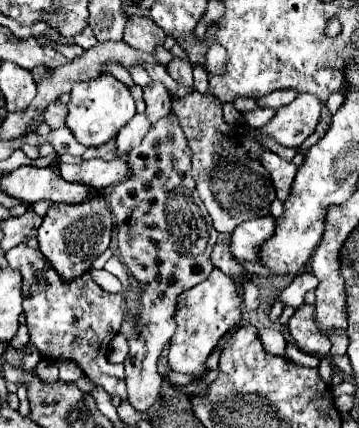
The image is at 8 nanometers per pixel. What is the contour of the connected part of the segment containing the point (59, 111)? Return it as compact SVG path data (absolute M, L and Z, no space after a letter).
M52 102L48 108L46 108L46 112L44 112L44 122L52 128L52 130L56 130L56 128L60 128L60 126L64 126L64 120L66 120L66 104L62 104L62 102Z

